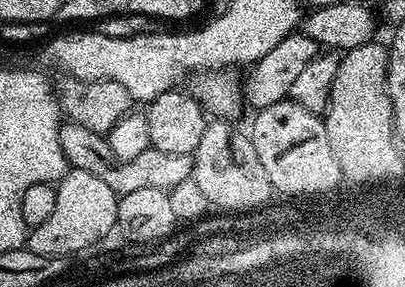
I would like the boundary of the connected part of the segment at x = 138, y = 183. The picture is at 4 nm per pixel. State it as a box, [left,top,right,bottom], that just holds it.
[59,121,193,195]

